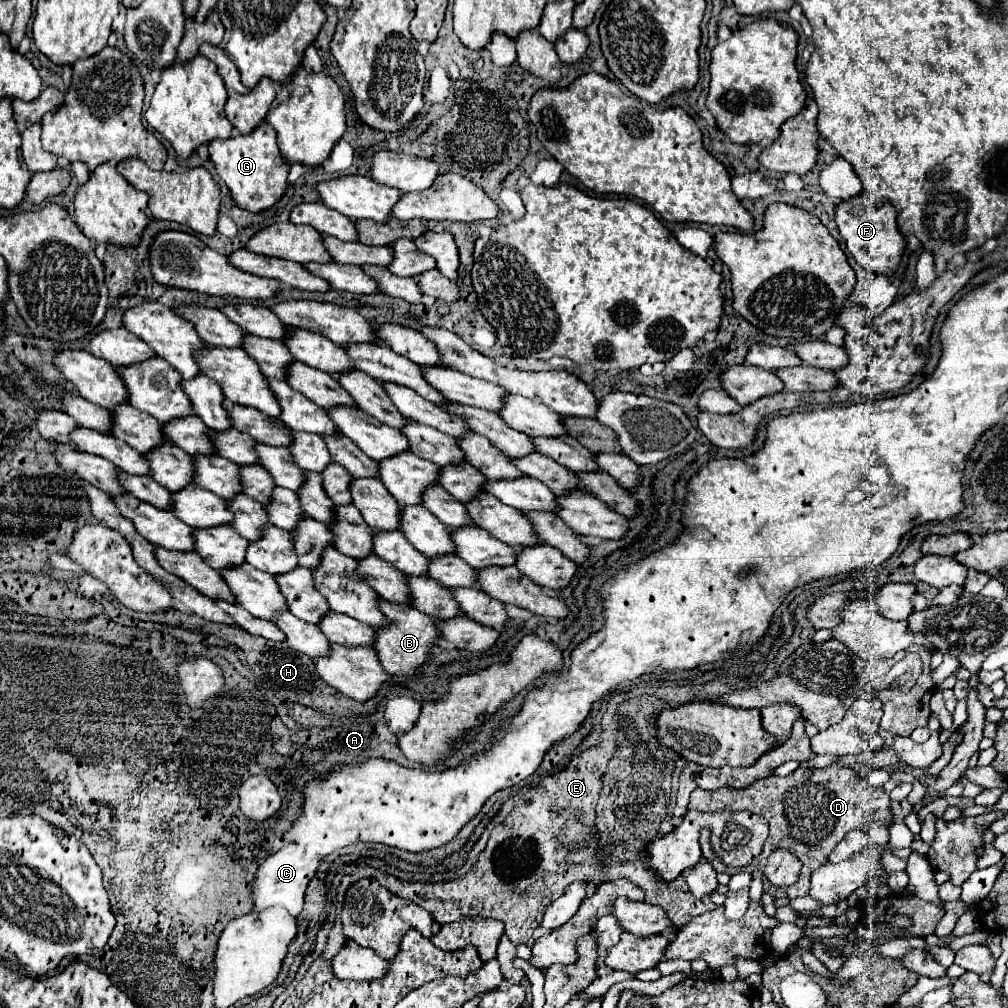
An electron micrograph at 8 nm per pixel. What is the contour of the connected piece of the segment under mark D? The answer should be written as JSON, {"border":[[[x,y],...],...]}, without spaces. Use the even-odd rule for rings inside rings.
{"border":[[[836,764],[826,768],[798,768],[792,776],[786,776],[786,778],[770,776],[764,780],[756,780],[746,790],[738,790],[738,792],[730,788],[720,788],[714,792],[696,788],[690,796],[688,810],[748,810],[748,812],[762,814],[770,824],[770,836],[764,844],[762,853],[751,865],[744,868],[730,868],[722,864],[717,856],[712,854],[712,848],[708,842],[708,836],[710,836],[708,828],[704,828],[700,836],[700,848],[702,848],[702,858],[709,862],[717,873],[725,872],[730,876],[740,871],[752,873],[761,869],[760,872],[763,872],[772,850],[778,850],[778,848],[790,850],[802,862],[798,881],[792,886],[781,888],[772,886],[767,879],[763,879],[763,889],[768,890],[776,898],[786,898],[786,896],[794,898],[794,896],[802,896],[804,892],[808,894],[810,874],[816,868],[826,864],[828,854],[850,830],[854,828],[864,830],[868,828],[870,822],[886,820],[892,816],[890,798],[884,792],[884,788],[876,788],[868,780],[862,780],[860,776],[856,776],[854,770],[840,768]],[[784,800],[788,800],[788,818],[786,818]]]}

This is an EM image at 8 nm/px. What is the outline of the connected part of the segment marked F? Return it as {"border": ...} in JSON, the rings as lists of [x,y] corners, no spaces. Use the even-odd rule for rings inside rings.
{"border":[[[858,194],[856,198],[844,200],[836,208],[836,224],[846,240],[848,252],[856,258],[856,262],[870,274],[882,274],[882,276],[892,276],[900,264],[902,264],[902,254],[906,250],[906,240],[898,232],[896,226],[896,210],[890,204],[884,204],[882,208],[874,208],[870,198],[864,198]]]}

